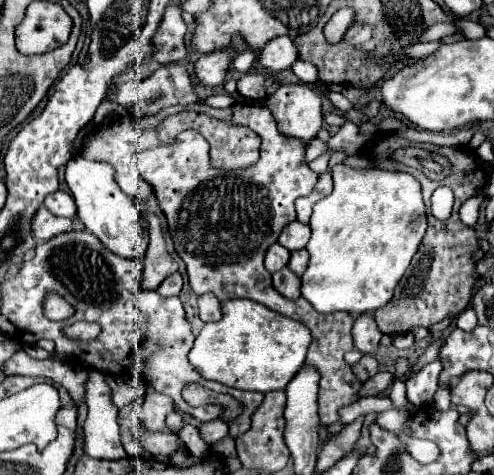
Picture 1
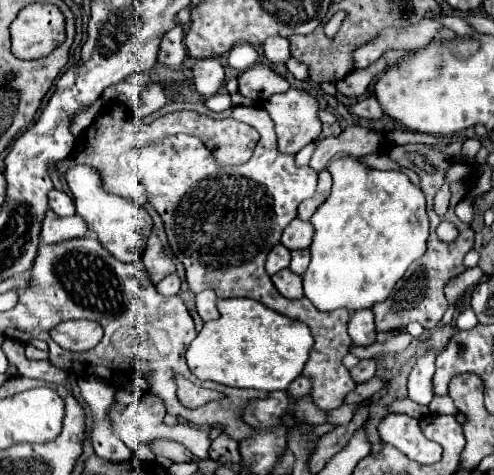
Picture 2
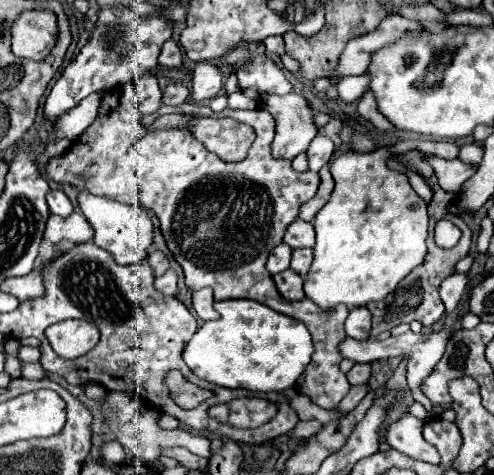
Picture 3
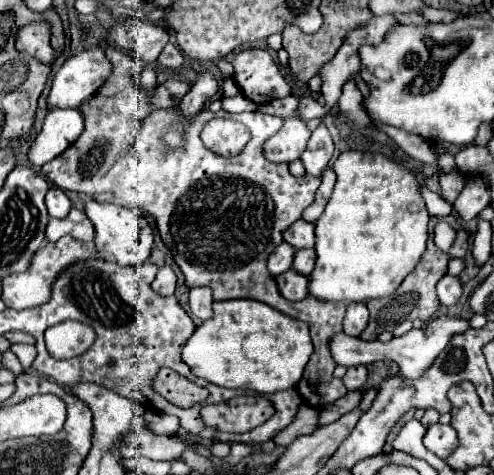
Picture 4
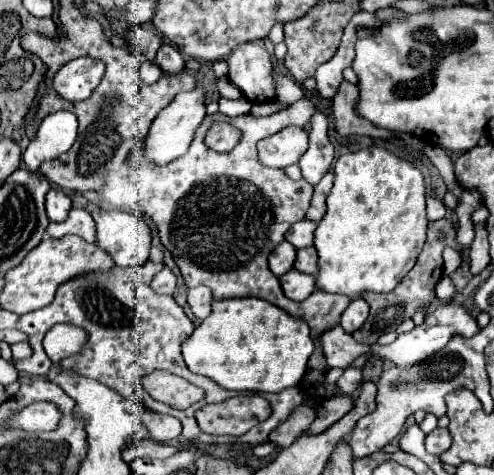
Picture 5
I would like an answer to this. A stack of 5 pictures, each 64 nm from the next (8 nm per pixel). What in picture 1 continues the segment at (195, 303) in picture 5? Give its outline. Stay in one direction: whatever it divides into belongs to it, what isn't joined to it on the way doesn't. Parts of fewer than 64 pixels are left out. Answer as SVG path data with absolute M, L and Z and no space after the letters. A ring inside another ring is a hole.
M202 294L198 298L198 306L200 306L200 318L202 318L202 322L216 322L216 320L222 318L222 314L220 314L220 302L212 294Z

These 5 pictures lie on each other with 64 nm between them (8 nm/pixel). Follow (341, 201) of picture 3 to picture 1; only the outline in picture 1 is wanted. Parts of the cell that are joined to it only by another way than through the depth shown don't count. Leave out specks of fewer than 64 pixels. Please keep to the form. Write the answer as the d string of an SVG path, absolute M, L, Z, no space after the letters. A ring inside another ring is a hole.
M336 164L332 168L332 178L334 178L332 194L314 206L310 218L312 238L306 246L306 250L310 252L310 264L302 274L302 296L318 312L324 314L336 310L344 310L348 314L374 312L392 298L394 286L406 272L412 256L418 252L422 238L426 234L428 222L420 182L406 172L392 172L378 168L364 170L346 164Z

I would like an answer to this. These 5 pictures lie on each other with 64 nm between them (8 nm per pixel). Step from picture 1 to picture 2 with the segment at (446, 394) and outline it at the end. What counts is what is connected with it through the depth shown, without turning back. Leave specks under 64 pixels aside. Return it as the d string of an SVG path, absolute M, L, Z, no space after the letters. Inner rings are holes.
M442 396L442 398L432 398L432 404L428 406L432 414L456 414L456 406L452 404L450 396Z

